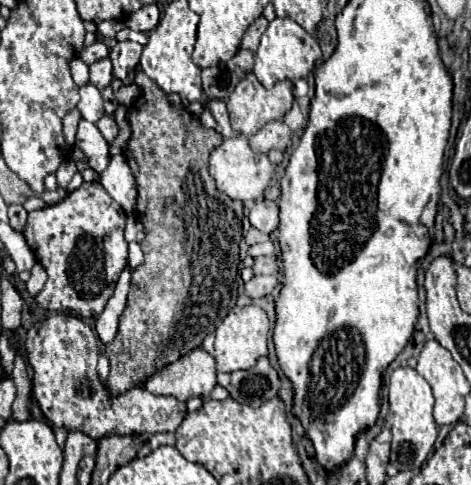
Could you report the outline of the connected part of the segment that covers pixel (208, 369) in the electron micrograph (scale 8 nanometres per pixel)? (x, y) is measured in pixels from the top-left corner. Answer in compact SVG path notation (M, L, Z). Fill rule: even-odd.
M196 348L182 356L180 362L174 362L162 372L154 374L144 388L152 394L176 396L178 400L186 402L192 396L208 398L214 386L216 362L204 348Z

